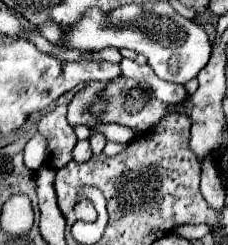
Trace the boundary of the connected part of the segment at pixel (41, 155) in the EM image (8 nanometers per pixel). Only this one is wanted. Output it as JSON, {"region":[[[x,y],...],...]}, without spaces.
{"region":[[[36,133],[28,143],[26,143],[26,149],[24,149],[24,165],[32,171],[38,171],[44,163],[46,163],[46,147],[48,147],[48,141],[44,139],[42,133]]]}

